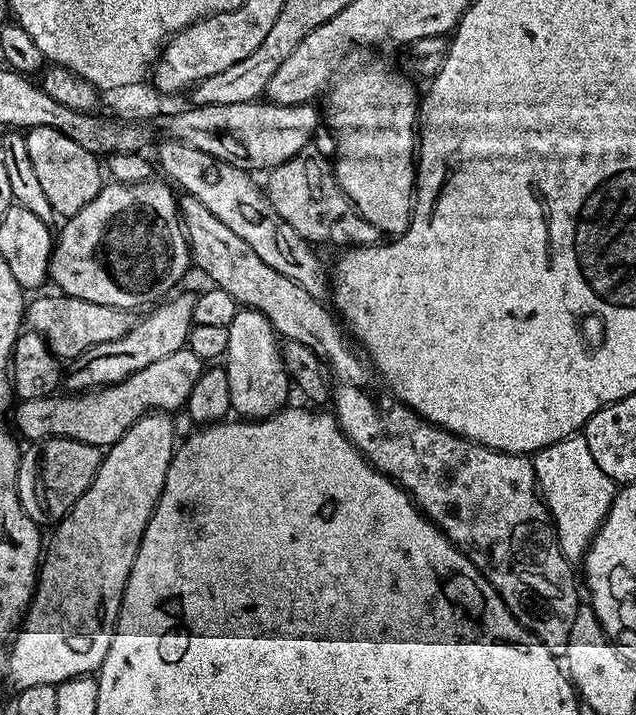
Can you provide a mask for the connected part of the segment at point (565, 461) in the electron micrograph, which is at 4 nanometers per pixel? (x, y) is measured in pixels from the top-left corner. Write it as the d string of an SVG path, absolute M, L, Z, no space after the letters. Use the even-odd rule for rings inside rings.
M580 434L546 446L531 457L531 462L537 489L552 515L552 525L556 528L562 554L570 562L579 561L606 518L618 485L599 468L598 462L594 462L594 454L590 454L590 446L586 446Z

